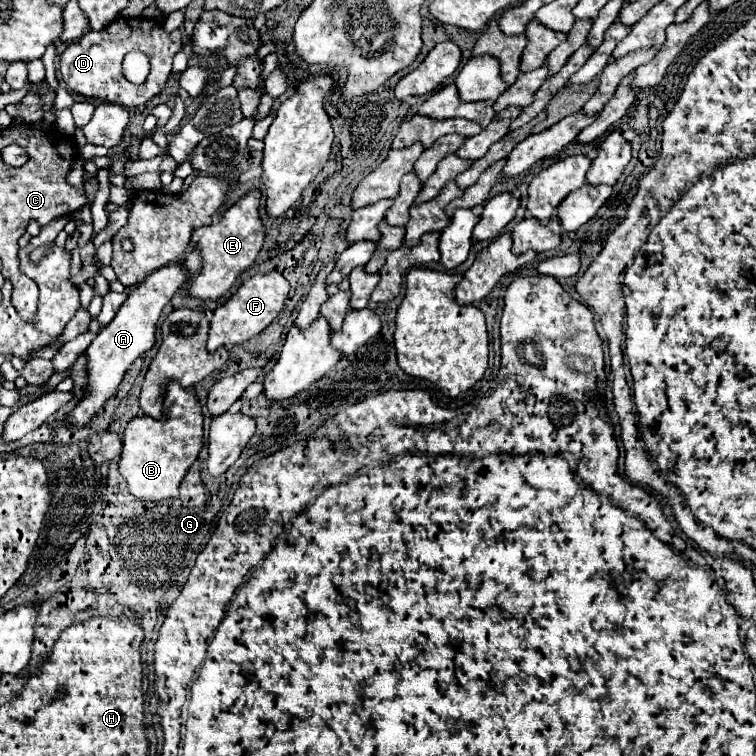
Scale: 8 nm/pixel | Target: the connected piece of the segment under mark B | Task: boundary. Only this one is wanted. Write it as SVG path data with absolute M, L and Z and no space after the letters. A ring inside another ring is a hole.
M168 383L166 393L166 411L160 421L144 415L136 417L128 423L122 443L122 457L120 457L120 473L124 475L128 489L138 499L160 501L168 497L178 497L178 487L198 459L200 449L204 447L204 415L194 391L184 389L180 383Z

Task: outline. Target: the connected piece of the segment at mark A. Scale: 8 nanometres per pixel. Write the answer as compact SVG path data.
M172 263L166 265L164 269L158 269L156 273L150 273L140 285L136 285L124 305L118 309L116 317L96 335L96 339L90 343L86 349L86 359L88 359L88 391L84 399L76 405L72 413L68 413L66 421L70 425L82 427L86 425L96 411L116 393L126 369L134 363L136 357L144 355L152 345L156 343L156 321L160 317L160 311L170 303L174 293L192 277L190 271L182 267L182 263Z

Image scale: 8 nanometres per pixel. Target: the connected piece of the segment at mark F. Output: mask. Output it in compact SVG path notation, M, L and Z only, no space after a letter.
M270 271L266 275L258 273L250 281L242 283L238 291L214 311L210 321L210 333L208 333L208 351L216 351L220 345L228 345L228 347L238 345L262 333L282 311L288 291L290 285L278 271Z

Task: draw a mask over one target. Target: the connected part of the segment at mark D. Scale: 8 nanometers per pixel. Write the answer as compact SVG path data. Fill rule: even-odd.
M118 17L100 31L88 31L80 41L68 45L60 55L60 75L68 89L84 95L86 99L98 99L106 103L116 103L122 107L136 107L148 103L152 97L162 93L170 73L174 55L182 49L180 29L166 33L162 21L154 19L124 19ZM128 51L142 51L150 59L150 75L146 83L134 85L122 75L122 59Z

